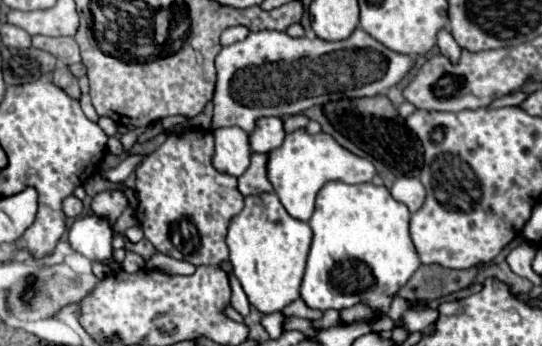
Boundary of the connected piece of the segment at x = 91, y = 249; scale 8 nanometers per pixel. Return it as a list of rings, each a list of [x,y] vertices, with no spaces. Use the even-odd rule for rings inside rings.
[[[84,215],[74,221],[68,231],[70,245],[74,251],[82,253],[90,261],[108,261],[114,269],[112,261],[112,227],[106,217],[100,215]]]

